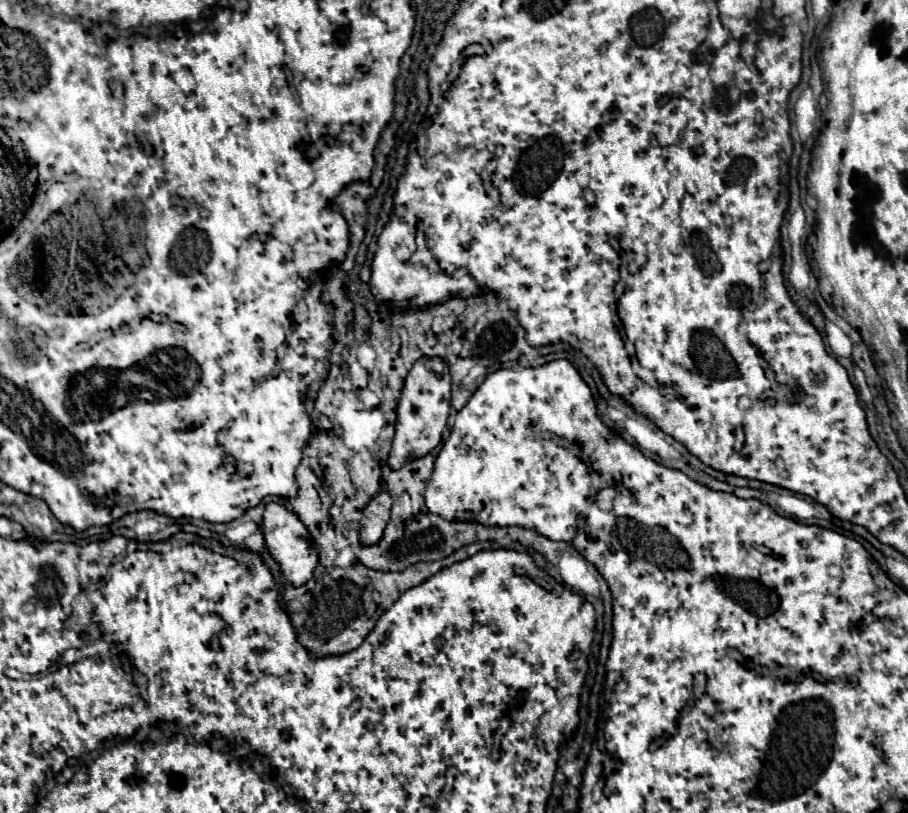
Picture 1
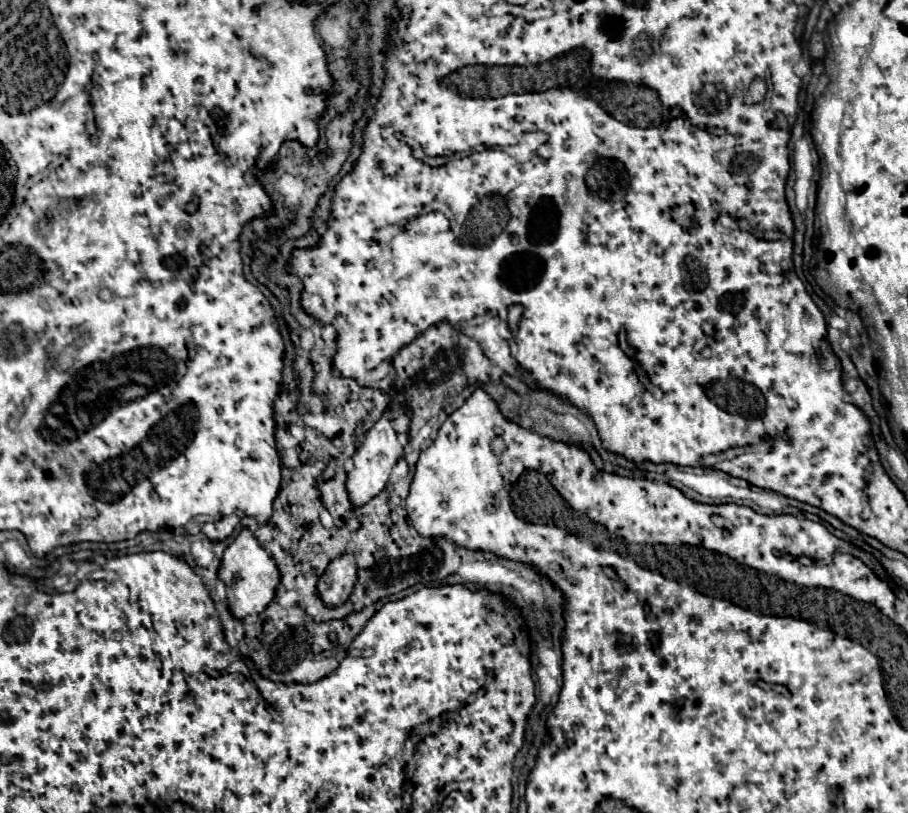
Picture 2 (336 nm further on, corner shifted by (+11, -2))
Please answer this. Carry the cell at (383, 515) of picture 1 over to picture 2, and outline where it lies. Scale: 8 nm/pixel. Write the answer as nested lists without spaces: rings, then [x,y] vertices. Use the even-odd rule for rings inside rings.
[[[351,554],[333,560],[317,582],[317,592],[327,606],[341,606],[357,582],[357,564]]]

